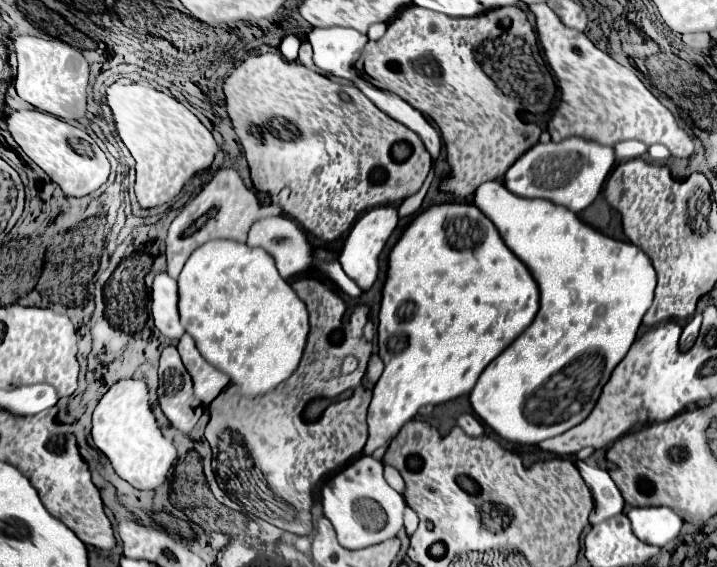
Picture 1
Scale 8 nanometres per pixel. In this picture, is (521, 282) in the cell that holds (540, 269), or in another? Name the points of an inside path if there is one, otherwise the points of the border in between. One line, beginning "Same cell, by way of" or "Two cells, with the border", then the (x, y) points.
Two cells, with the border (496, 358), (533, 323), (540, 308), (539, 287), (535, 280), (533, 280), (527, 266), (505, 246), (497, 227), (483, 212)

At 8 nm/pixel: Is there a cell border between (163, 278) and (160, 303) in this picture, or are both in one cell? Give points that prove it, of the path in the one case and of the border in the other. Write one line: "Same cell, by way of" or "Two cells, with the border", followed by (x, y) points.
Same cell, by way of (159, 291)

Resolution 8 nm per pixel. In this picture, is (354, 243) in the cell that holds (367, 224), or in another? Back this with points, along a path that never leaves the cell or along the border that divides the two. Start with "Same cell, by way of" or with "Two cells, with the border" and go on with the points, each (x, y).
Same cell, by way of (361, 234)

